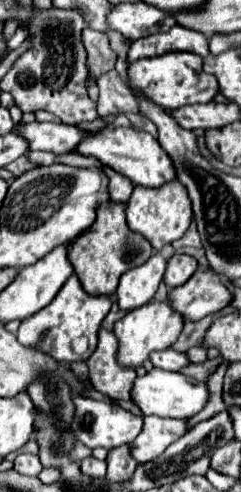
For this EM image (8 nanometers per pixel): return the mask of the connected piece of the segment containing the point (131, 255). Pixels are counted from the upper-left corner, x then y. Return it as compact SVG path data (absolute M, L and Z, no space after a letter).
M104 202L96 210L94 224L98 224L98 230L96 230L96 226L88 228L68 246L68 260L72 262L74 272L80 278L80 282L82 282L82 286L88 294L108 294L108 296L112 296L116 286L118 286L120 276L126 270L146 262L154 254L154 248L150 246L150 242L146 238L142 238L142 234L136 234L128 228L128 224L126 224L126 204Z

